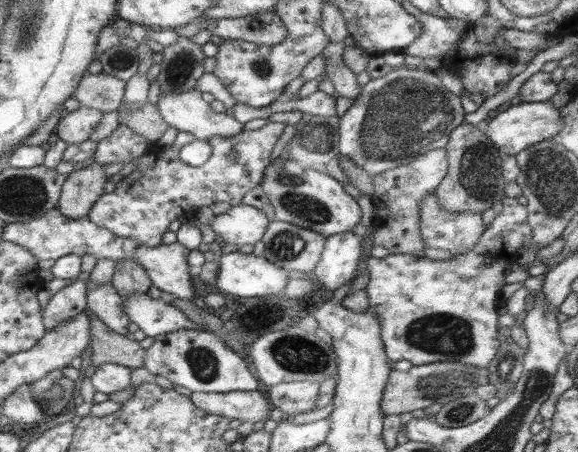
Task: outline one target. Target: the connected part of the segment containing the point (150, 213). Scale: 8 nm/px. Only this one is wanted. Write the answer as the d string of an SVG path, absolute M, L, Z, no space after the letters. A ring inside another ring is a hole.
M267 122L260 128L240 130L230 137L208 137L207 142L212 147L211 154L198 168L179 160L179 149L195 137L185 131L178 131L171 146L163 150L160 148L156 153L156 159L148 167L148 173L146 169L142 169L140 175L140 164L130 172L130 197L127 174L115 183L113 192L104 192L92 204L86 219L118 237L134 238L148 247L158 245L168 224L177 217L194 216L201 207L217 201L225 201L231 206L240 204L242 196L262 181L264 168L271 160L270 153L274 149L274 143L286 127L284 122ZM230 152L236 152L237 157L229 159L227 155Z

